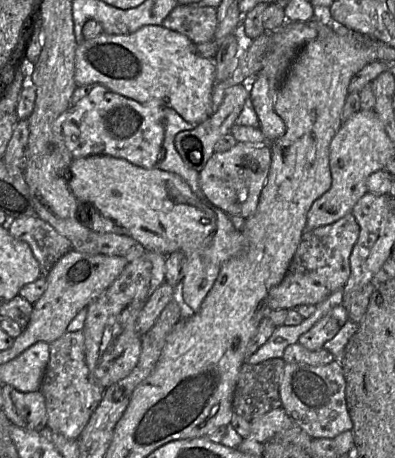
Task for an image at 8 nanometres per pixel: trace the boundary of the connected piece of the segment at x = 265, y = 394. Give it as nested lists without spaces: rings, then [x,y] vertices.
[[[273,358],[251,365],[244,363],[236,383],[232,407],[248,422],[281,407],[280,383],[286,362]]]

